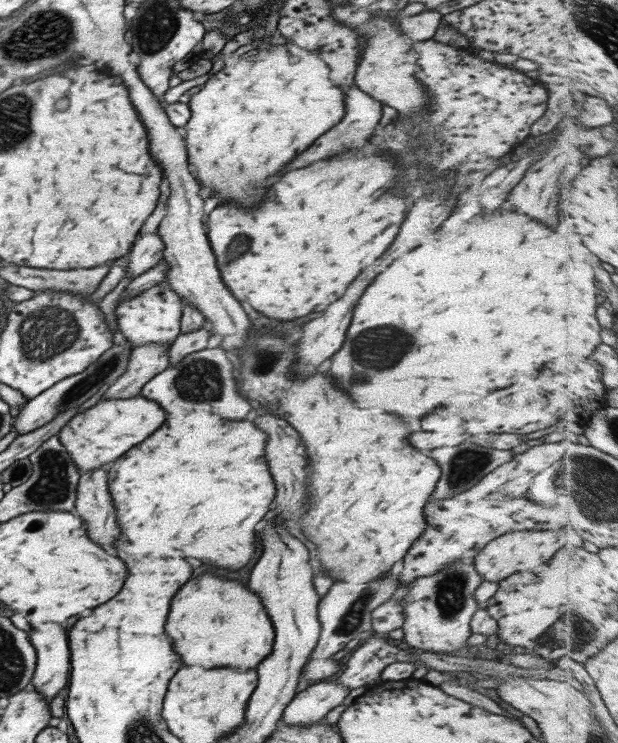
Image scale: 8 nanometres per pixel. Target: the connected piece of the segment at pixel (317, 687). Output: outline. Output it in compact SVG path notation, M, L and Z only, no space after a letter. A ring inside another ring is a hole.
M319 681L294 695L290 704L285 708L282 720L287 725L298 725L299 727L313 725L324 720L326 714L336 706L350 701L353 695L350 690L342 686L338 681Z

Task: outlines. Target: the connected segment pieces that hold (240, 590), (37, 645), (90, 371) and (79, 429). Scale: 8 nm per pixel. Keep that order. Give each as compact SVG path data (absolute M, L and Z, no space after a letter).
M206 572L186 582L171 604L164 628L184 664L248 670L256 668L258 662L272 652L274 626L264 604L258 594L238 580L226 580L214 572Z
M39 620L38 626L29 632L29 639L37 652L37 663L30 684L50 702L66 686L71 672L71 650L64 622L58 620Z
M126 340L124 344L113 344L106 352L100 355L100 358L87 366L81 373L69 376L53 384L48 390L44 390L29 400L23 406L20 414L14 418L12 429L15 429L18 436L22 434L30 434L38 428L42 428L52 422L59 413L66 412L67 409L79 407L81 404L90 399L94 394L98 394L102 388L108 390L115 382L116 379L124 374L128 361L133 349L133 344Z
M142 395L128 400L100 400L92 408L75 415L58 434L60 442L72 457L80 474L92 472L96 468L109 467L126 450L146 440L158 426L165 422L168 414L154 400L146 400Z

